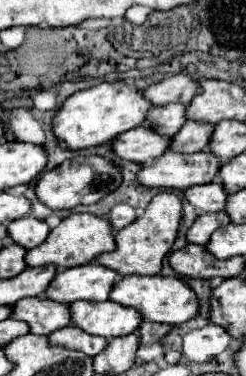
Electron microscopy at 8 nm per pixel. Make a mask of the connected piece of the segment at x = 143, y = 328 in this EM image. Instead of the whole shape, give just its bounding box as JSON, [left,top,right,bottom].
[138,320,172,344]

